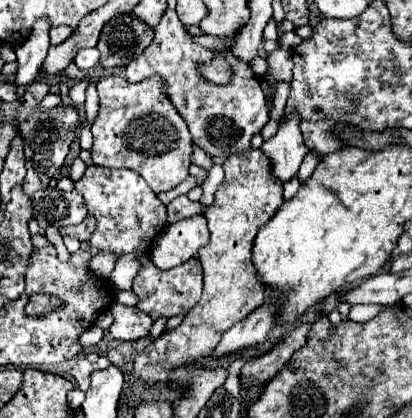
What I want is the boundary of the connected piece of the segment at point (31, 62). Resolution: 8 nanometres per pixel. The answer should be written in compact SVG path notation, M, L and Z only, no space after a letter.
M48 18L36 20L28 40L16 48L16 56L18 56L16 86L26 86L26 84L34 82L34 78L38 76L38 68L44 62L46 52L50 48L50 36L48 36L50 28L52 28L52 24Z

